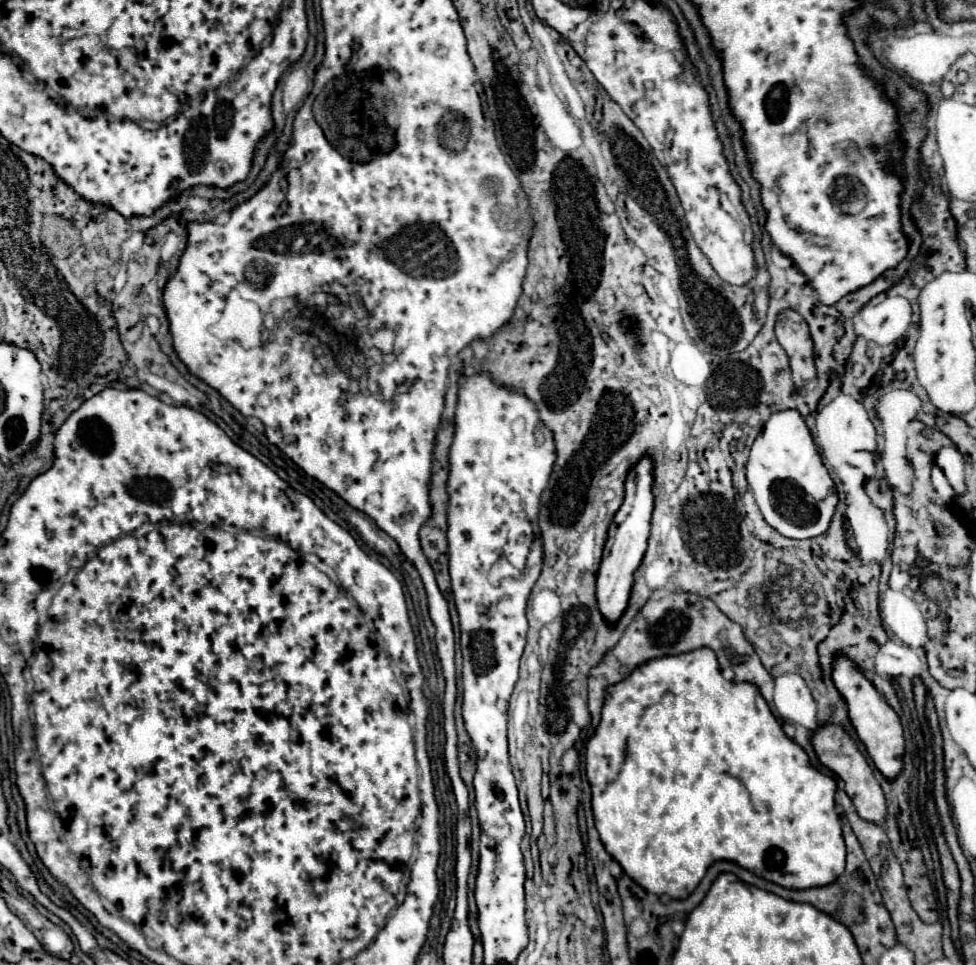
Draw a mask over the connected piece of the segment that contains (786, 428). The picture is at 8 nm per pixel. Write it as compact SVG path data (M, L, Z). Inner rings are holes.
M795 409L777 411L765 423L751 447L747 483L763 519L781 535L789 539L809 539L827 531L837 505L835 483L819 457L803 417Z

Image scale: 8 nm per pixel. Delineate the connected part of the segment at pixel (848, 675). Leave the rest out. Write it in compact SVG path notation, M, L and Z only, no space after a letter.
M845 657L835 659L833 667L833 681L843 699L849 705L849 717L851 723L863 741L869 757L873 759L875 767L881 771L881 775L889 781L893 781L901 769L903 769L903 753L905 753L905 741L903 741L903 731L899 723L899 715L889 707L885 697L877 693L877 689L871 685L871 681L857 669L857 665Z

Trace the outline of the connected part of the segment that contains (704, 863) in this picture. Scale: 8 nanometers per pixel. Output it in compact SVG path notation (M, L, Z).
M707 647L677 657L651 659L645 665L637 667L629 679L607 689L601 723L587 743L585 771L593 791L595 827L601 835L601 841L605 843L605 849L613 859L619 861L623 871L649 893L669 895L671 899L687 899L695 891L699 881L705 877L709 865L715 861L733 861L739 867L753 871L755 875L785 889L825 887L833 883L833 879L841 875L841 871L845 871L845 843L841 837L841 819L835 813L833 799L837 783L811 767L807 753L783 733L781 723L773 717L773 713L767 707L767 701L761 697L755 685L733 683L723 679L717 657Z

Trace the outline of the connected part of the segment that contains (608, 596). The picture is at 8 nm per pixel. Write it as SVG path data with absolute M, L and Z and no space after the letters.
M645 455L629 473L627 483L625 483L625 501L617 515L611 521L609 527L609 537L603 549L603 561L599 567L597 575L597 605L601 615L605 615L605 623L615 625L617 619L625 613L627 601L629 601L629 591L633 587L633 573L639 567L645 547L647 547L647 537L649 537L649 521L651 521L651 511L653 511L653 461L649 455Z

